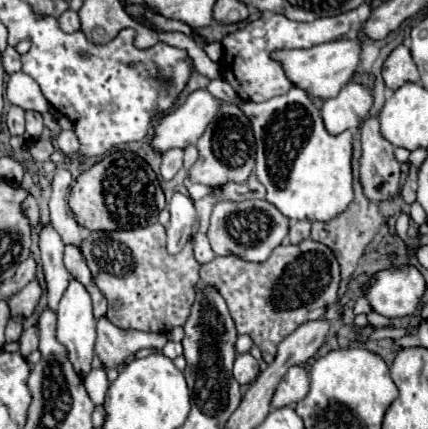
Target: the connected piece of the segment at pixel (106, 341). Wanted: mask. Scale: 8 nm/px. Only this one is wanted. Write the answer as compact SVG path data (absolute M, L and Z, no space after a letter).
M106 316L98 318L95 356L106 368L118 368L130 354L136 354L140 348L164 348L168 336L158 332L138 332L138 330L120 330Z

